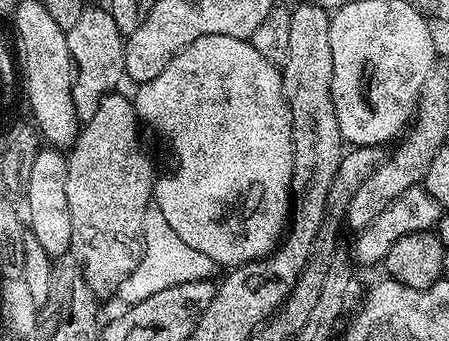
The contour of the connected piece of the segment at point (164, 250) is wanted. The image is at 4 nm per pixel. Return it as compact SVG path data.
M154 207L148 208L145 215L145 227L143 228L143 258L141 263L121 283L117 294L118 300L123 300L124 306L136 305L141 303L141 299L149 299L149 295L157 295L157 291L165 291L165 287L173 287L177 283L193 283L194 281L206 281L214 278L217 266L209 255L201 255L194 247L189 247L189 243L184 243L165 223L165 215Z

